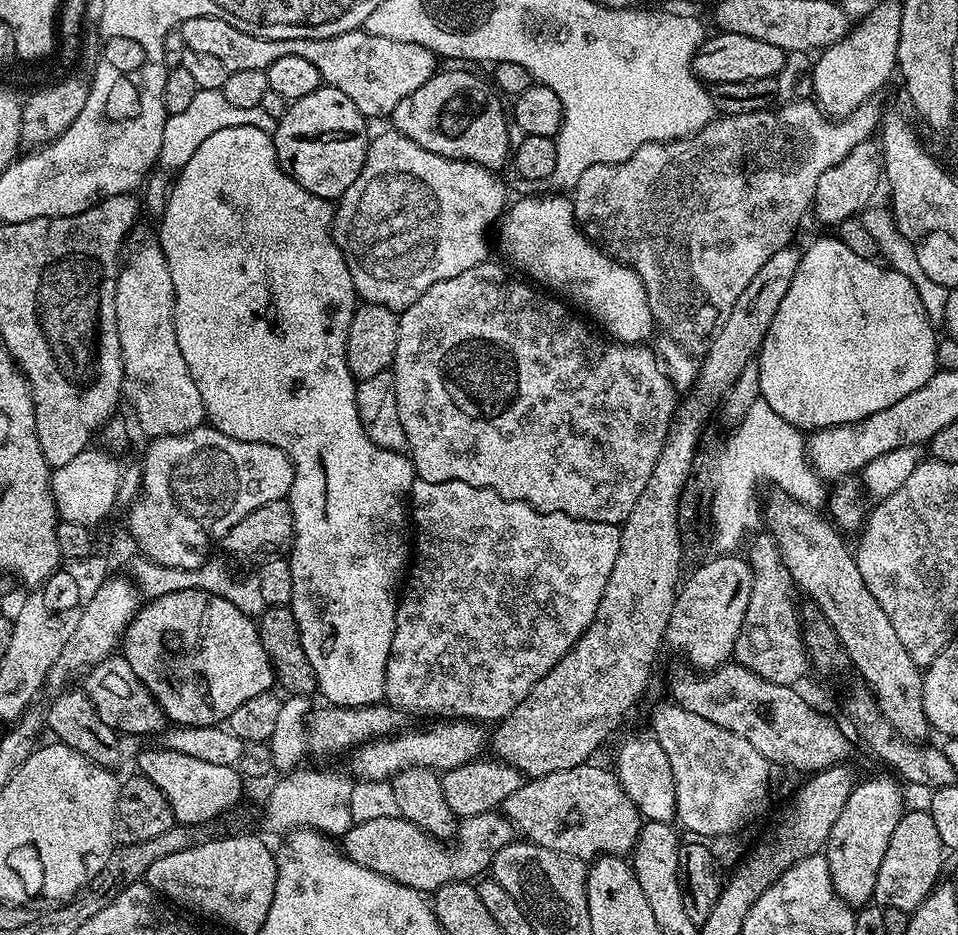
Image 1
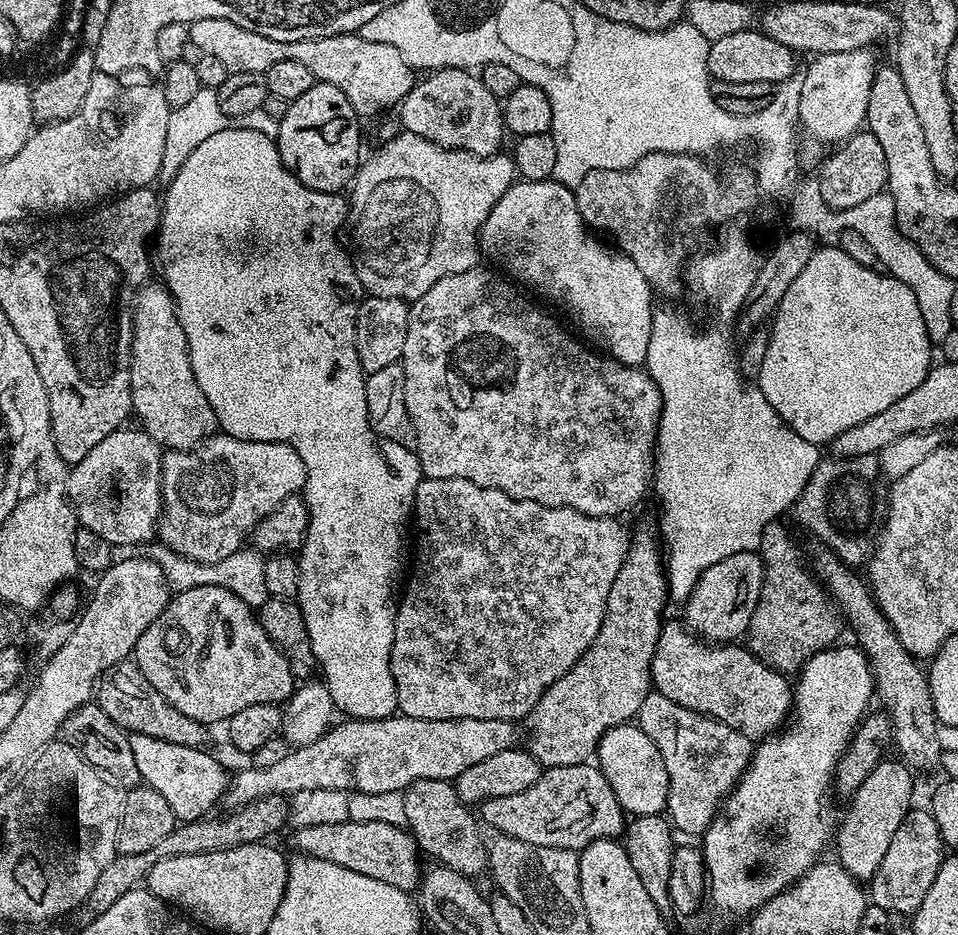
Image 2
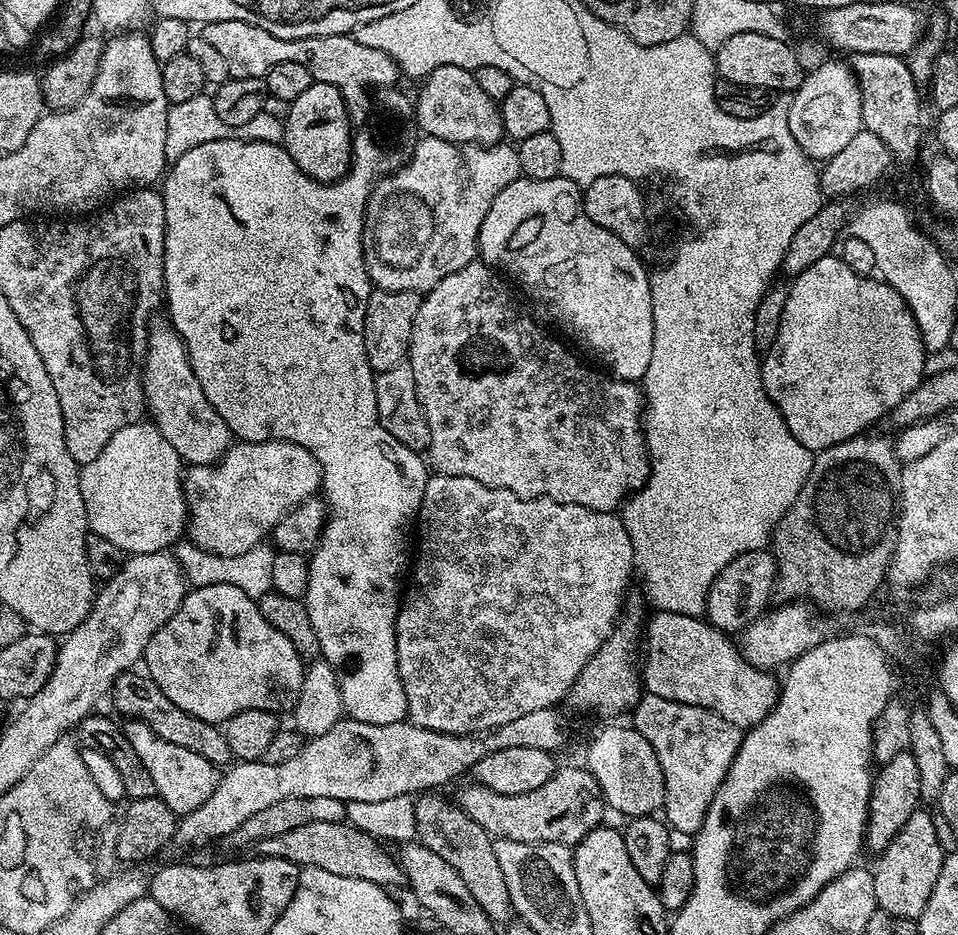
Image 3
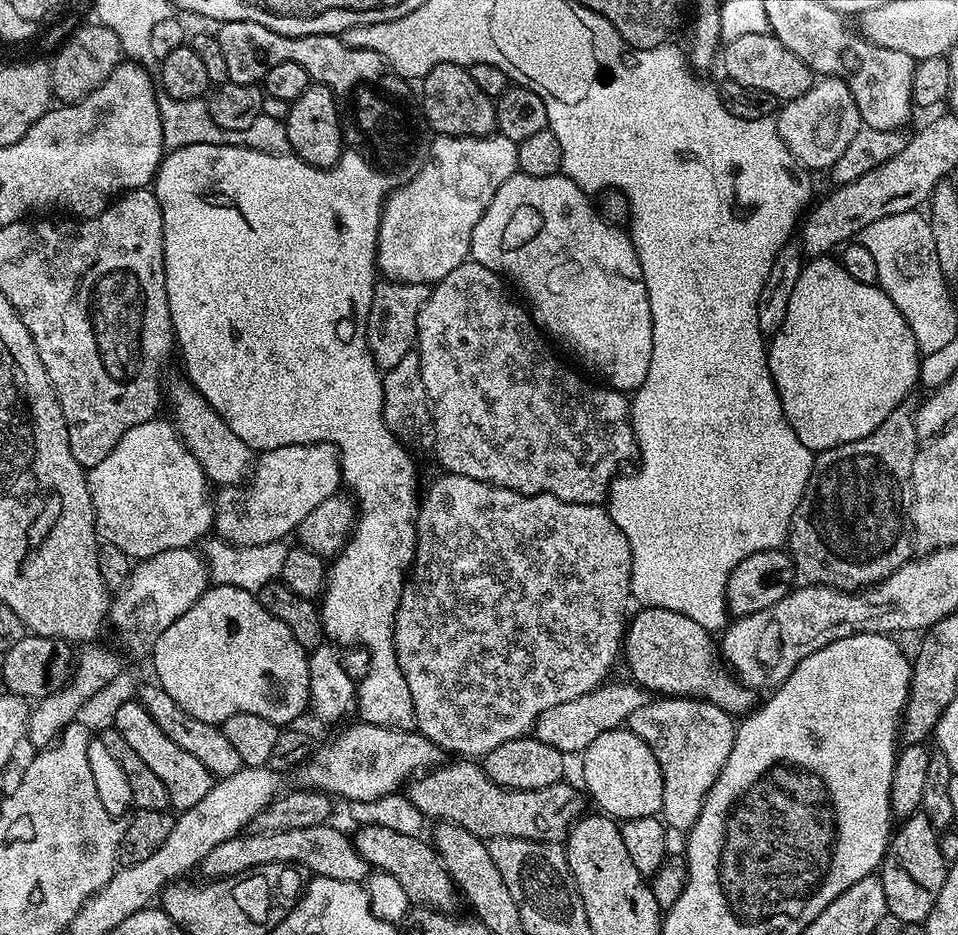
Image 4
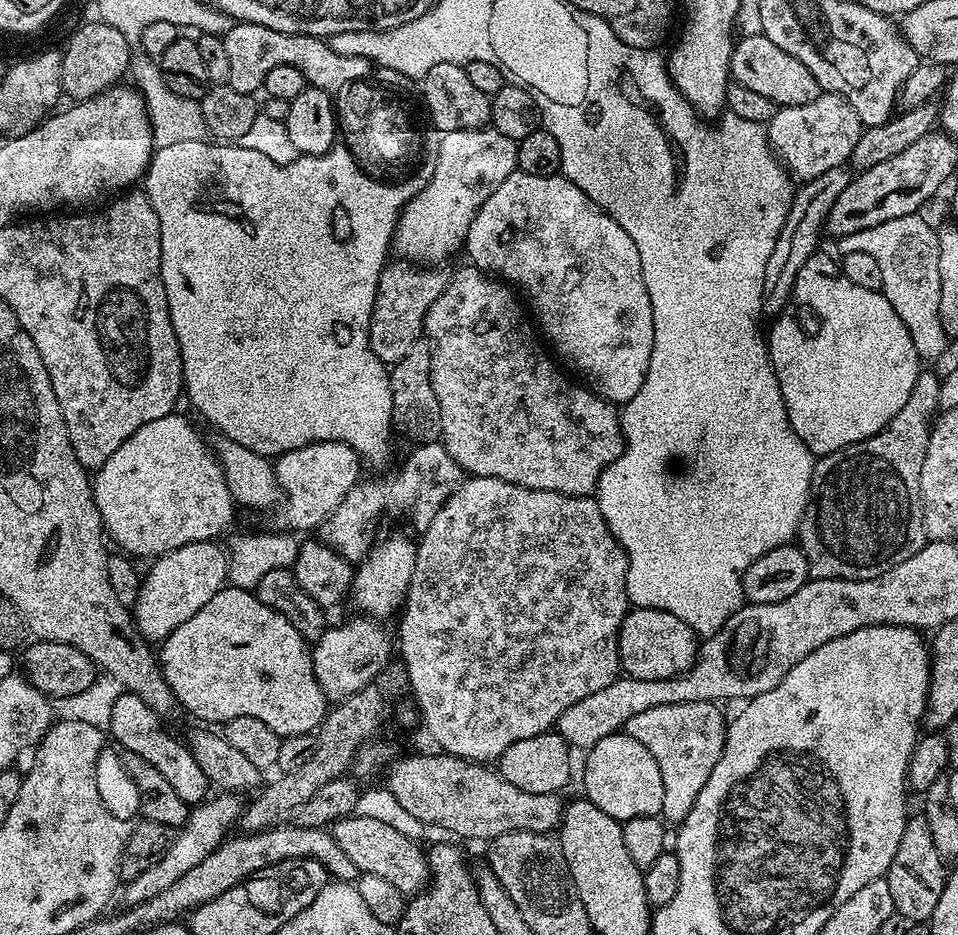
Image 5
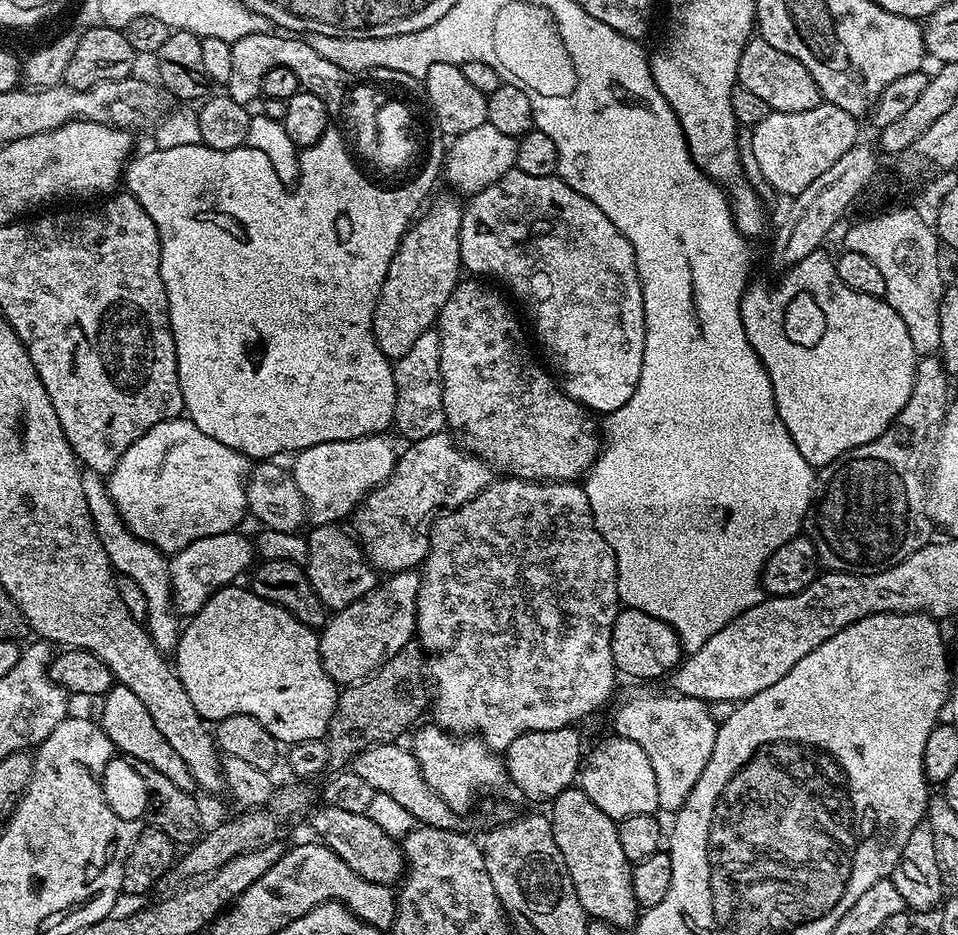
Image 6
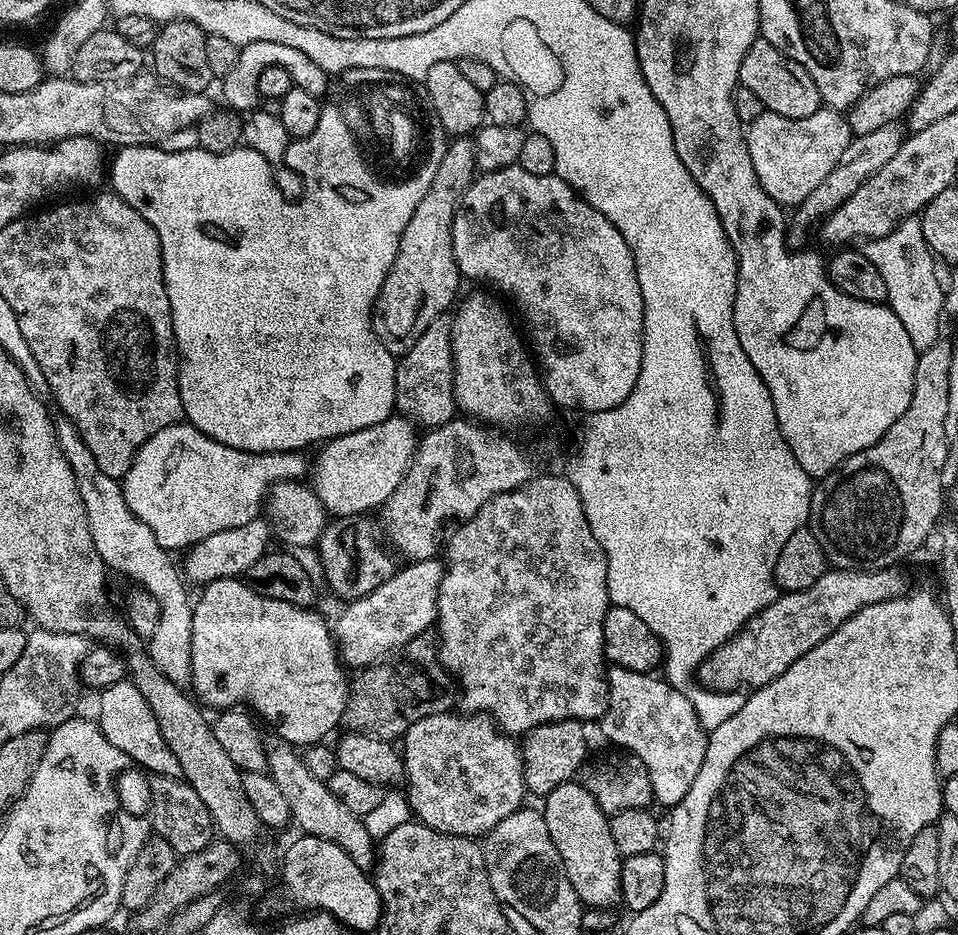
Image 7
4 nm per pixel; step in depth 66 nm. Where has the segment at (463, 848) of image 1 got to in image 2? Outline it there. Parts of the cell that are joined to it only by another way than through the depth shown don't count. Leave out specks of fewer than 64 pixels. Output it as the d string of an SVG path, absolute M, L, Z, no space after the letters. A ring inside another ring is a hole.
M345 821L338 825L314 825L305 828L296 828L292 833L292 844L297 853L322 858L326 862L334 862L334 866L346 866L346 870L354 870L354 874L366 874L366 878L375 878L377 882L386 882L386 886L395 886L396 889L412 894L419 889L422 879L422 853L407 827L390 825L388 822L356 822Z

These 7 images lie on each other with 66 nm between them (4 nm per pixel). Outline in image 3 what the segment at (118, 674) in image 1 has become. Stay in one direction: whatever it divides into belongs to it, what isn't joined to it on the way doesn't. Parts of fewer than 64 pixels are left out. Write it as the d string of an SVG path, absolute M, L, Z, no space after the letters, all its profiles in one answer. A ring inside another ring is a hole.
M129 670L116 679L114 697L116 696L116 708L121 712L121 717L146 722L150 730L158 734L158 738L166 738L166 742L174 742L174 746L186 746L190 754L198 754L211 764L224 766L233 759L230 746L226 746L223 727L202 718L194 718L194 714L186 714L182 706L174 706L174 702L162 694L160 687L147 674L140 673L139 676L138 673L139 671Z

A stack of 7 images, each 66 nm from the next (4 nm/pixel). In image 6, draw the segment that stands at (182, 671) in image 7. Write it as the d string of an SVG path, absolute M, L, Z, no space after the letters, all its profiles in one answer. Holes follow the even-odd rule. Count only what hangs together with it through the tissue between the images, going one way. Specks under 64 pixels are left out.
M81 471L82 494L86 494L86 506L94 522L94 528L100 539L100 545L106 550L108 560L119 575L134 578L148 599L148 618L146 627L154 646L159 652L172 654L180 640L182 620L178 615L172 598L172 569L170 560L152 544L138 538L124 524L114 502L108 497L108 485L105 477L98 472Z

